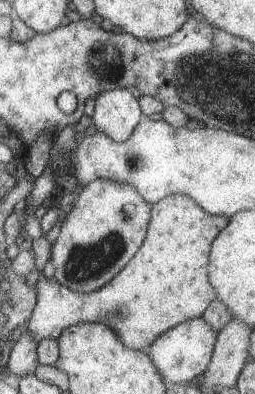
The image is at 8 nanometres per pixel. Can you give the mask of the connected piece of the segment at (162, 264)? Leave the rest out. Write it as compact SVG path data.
M184 194L163 196L153 205L154 212L149 212L150 236L144 235L138 256L100 290L88 294L72 292L39 273L34 285L37 304L25 326L36 344L45 338L57 340L69 326L100 323L113 329L126 348L139 351L178 323L201 318L206 307L217 298L209 280L209 248L229 223L229 217L207 213Z

